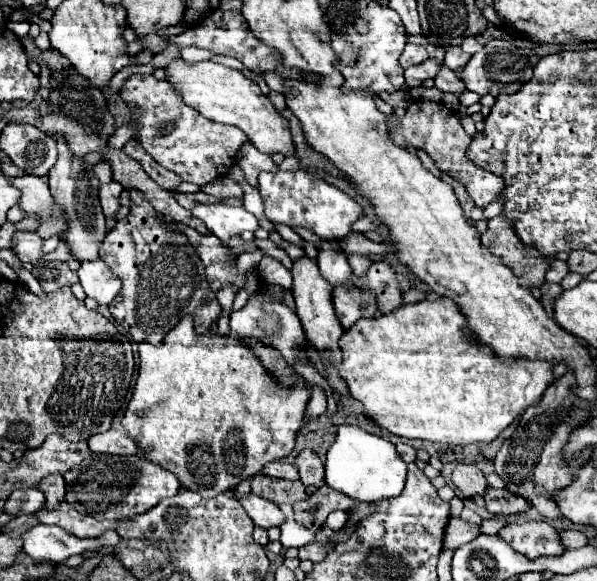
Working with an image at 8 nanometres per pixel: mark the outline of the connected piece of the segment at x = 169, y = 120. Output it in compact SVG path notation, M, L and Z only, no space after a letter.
M132 74L122 88L122 100L138 104L142 108L138 142L144 150L166 170L178 174L184 182L204 186L220 176L234 164L234 156L248 142L248 136L236 126L218 124L204 118L194 108L182 104L182 98L174 92L170 82L156 80L152 74Z

